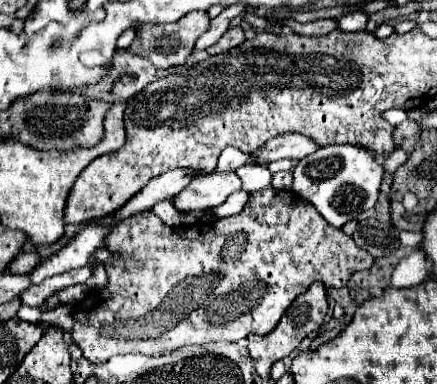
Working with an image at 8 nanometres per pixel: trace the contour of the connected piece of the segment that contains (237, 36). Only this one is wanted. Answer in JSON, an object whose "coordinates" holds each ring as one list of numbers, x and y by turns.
{"coordinates":[[231,27,225,31,225,35,211,47,207,49,211,55,217,55,217,53,223,53,223,51,229,51,237,45,241,45,245,41,245,35,243,35,243,29,241,27]]}

